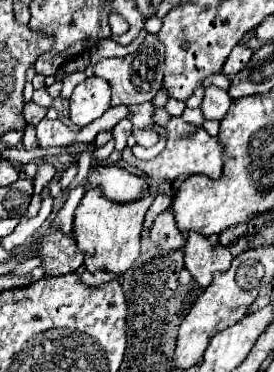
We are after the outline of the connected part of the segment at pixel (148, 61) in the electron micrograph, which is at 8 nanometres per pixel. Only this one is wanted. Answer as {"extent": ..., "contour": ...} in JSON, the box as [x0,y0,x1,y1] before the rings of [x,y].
{"extent":[95,35,163,107],"contour":[[[147,35],[145,41],[139,45],[139,49],[125,57],[105,57],[95,65],[95,75],[109,81],[113,95],[111,95],[111,107],[117,105],[139,105],[145,101],[151,101],[155,93],[161,89],[163,83],[163,45],[159,43],[157,35]]]}

